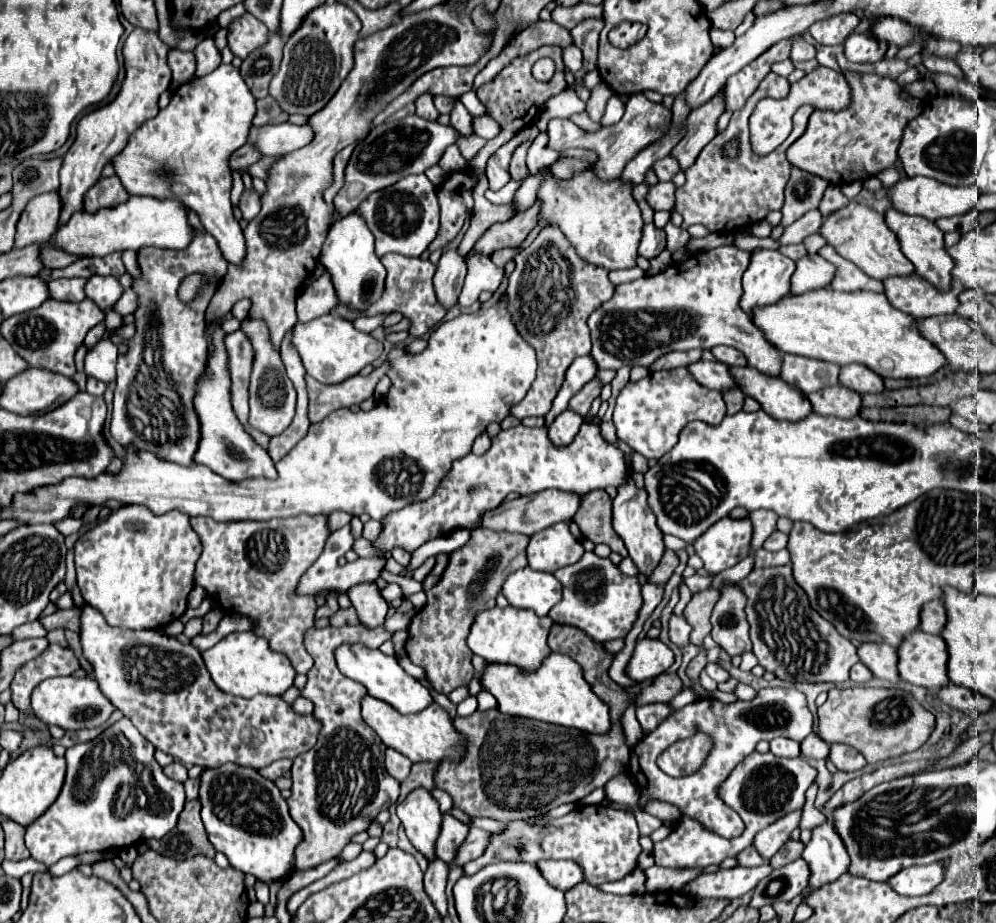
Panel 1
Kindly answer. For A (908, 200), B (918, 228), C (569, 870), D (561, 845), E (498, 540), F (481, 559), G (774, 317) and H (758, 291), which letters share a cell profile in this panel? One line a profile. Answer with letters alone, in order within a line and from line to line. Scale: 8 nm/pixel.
A
B
C
D
E F
G
H

